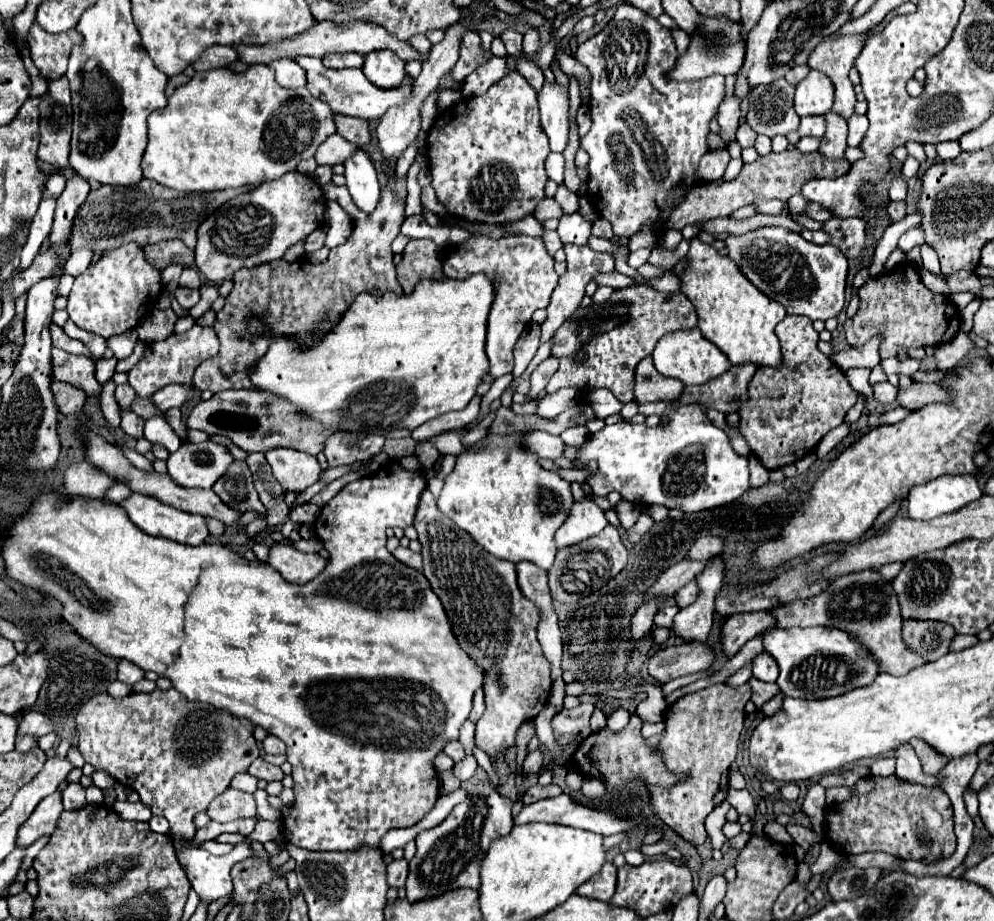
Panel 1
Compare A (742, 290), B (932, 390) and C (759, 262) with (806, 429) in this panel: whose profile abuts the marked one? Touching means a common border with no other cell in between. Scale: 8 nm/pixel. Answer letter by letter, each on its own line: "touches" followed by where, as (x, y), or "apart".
A: touches (779, 347)
B: apart
C: touches (801, 315)

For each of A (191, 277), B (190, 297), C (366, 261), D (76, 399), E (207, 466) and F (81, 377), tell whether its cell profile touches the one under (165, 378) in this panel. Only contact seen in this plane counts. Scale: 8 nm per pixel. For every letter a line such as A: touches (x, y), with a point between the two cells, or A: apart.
A: apart
B: apart
C: touches (211, 356)
D: apart
E: apart
F: apart

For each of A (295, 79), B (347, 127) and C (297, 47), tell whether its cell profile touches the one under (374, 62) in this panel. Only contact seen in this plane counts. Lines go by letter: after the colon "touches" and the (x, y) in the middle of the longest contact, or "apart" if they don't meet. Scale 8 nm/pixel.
A: apart
B: apart
C: touches (388, 50)

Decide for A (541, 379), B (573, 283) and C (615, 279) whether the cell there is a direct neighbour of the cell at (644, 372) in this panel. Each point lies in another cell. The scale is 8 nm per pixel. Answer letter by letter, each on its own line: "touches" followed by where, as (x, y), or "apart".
A: apart
B: apart
C: apart

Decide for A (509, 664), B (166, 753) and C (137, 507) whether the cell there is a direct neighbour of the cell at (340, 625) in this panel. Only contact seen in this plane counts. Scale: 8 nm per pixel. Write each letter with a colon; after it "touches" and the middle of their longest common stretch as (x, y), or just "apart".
A: touches (452, 629)
B: touches (234, 715)
C: touches (155, 536)

